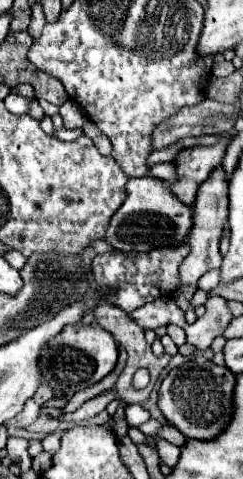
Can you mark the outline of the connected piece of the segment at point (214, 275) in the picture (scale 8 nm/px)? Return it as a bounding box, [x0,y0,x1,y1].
[198,268,220,290]

